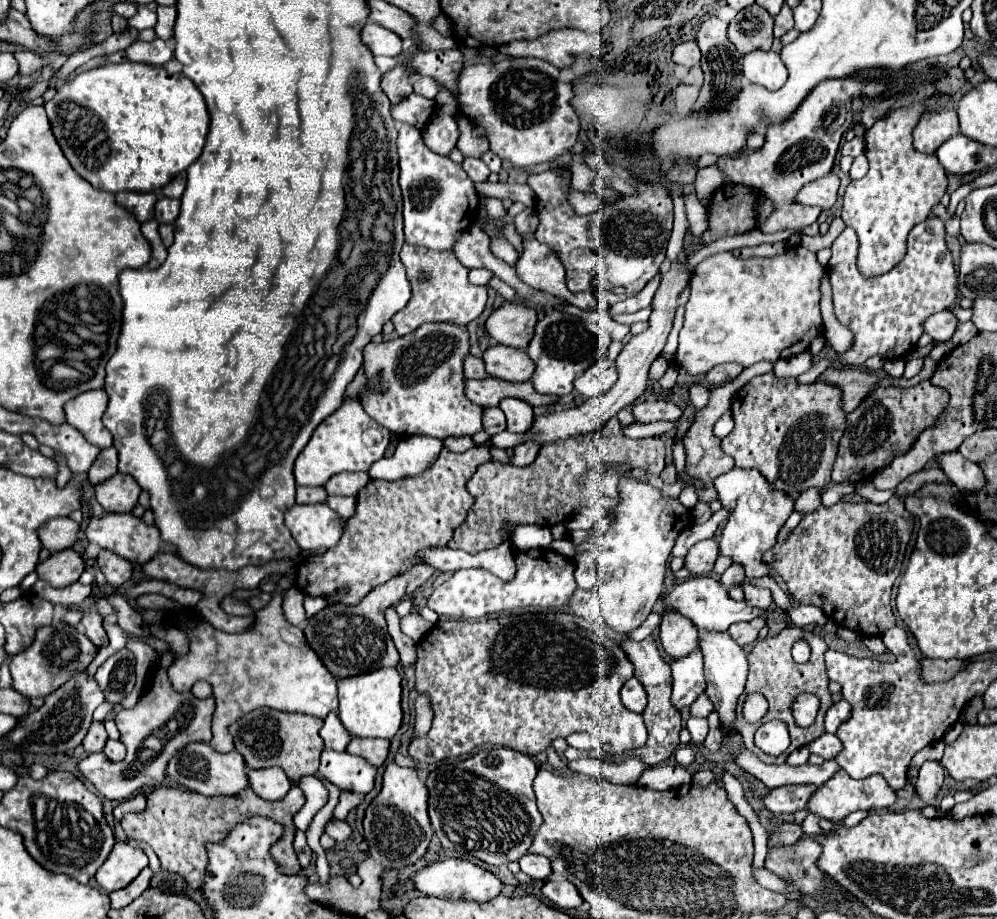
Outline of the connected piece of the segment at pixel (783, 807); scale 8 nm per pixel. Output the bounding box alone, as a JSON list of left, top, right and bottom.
[765,784,817,812]

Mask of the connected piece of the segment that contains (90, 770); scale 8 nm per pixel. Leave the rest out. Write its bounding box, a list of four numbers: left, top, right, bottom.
[79,668,213,800]

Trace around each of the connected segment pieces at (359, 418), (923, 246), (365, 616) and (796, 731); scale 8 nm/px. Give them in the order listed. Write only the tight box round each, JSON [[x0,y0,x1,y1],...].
[[295,400,391,486],[827,216,957,366],[303,566,433,680],[737,626,833,764]]

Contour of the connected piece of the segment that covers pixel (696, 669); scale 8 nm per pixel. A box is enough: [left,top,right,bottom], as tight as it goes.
[671,650,705,710]

